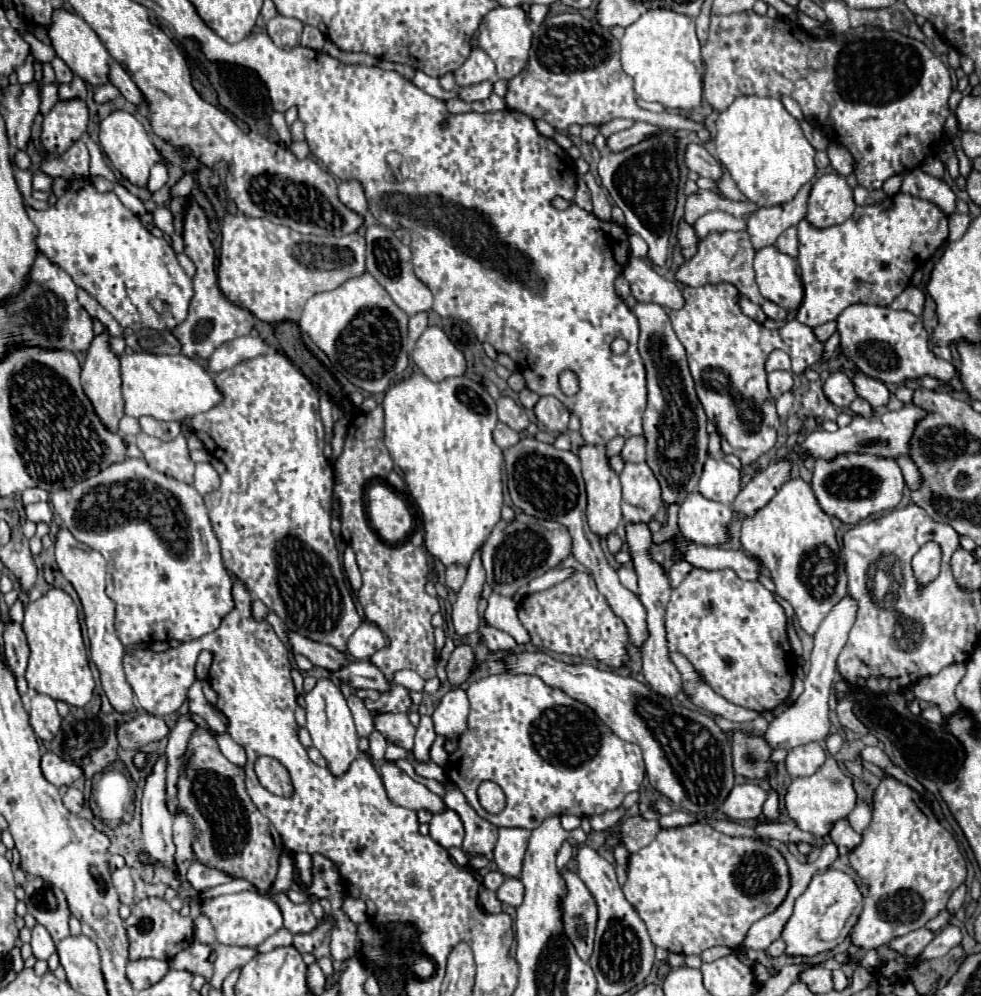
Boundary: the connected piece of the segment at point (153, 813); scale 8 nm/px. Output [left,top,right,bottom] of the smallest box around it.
[143,757,175,869]

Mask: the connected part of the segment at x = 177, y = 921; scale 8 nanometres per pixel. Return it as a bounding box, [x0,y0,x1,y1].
[125,897,193,959]

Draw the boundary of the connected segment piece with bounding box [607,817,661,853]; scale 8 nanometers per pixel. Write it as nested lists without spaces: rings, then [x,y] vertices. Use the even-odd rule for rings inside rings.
[[[629,817],[629,819],[621,825],[621,831],[607,841],[607,845],[613,849],[619,841],[623,841],[625,847],[627,847],[631,853],[635,853],[635,851],[643,849],[645,845],[649,845],[659,831],[661,831],[659,821],[645,821],[645,819],[641,819],[641,817]]]

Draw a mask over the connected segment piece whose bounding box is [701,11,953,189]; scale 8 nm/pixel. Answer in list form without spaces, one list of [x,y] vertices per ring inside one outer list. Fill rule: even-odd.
[[[741,11],[741,13],[731,13],[731,15],[713,15],[711,17],[711,27],[709,27],[709,41],[701,47],[701,53],[703,53],[703,61],[705,61],[705,77],[703,77],[703,97],[709,101],[709,105],[721,113],[725,111],[737,97],[741,95],[759,95],[759,97],[781,97],[781,95],[789,95],[791,99],[795,99],[799,105],[801,105],[801,111],[805,117],[813,117],[823,133],[833,141],[833,143],[839,143],[843,147],[847,147],[855,159],[855,177],[859,181],[861,187],[865,189],[881,189],[883,181],[893,177],[893,175],[899,175],[903,171],[911,171],[911,169],[917,169],[927,157],[935,155],[937,153],[937,147],[939,147],[939,141],[943,137],[943,125],[945,125],[945,119],[949,117],[949,95],[953,91],[953,85],[951,85],[951,77],[949,77],[949,69],[945,67],[945,63],[935,57],[921,41],[915,41],[911,37],[905,37],[897,31],[889,31],[885,33],[883,29],[869,29],[869,27],[857,27],[857,29],[849,29],[847,33],[843,35],[829,35],[827,39],[813,39],[811,35],[807,35],[807,31],[803,27],[799,27],[797,23],[791,23],[791,21],[783,21],[781,17],[777,19],[769,19],[767,15],[757,15],[753,11]],[[885,85],[893,85],[893,97],[887,95],[885,91]]]

